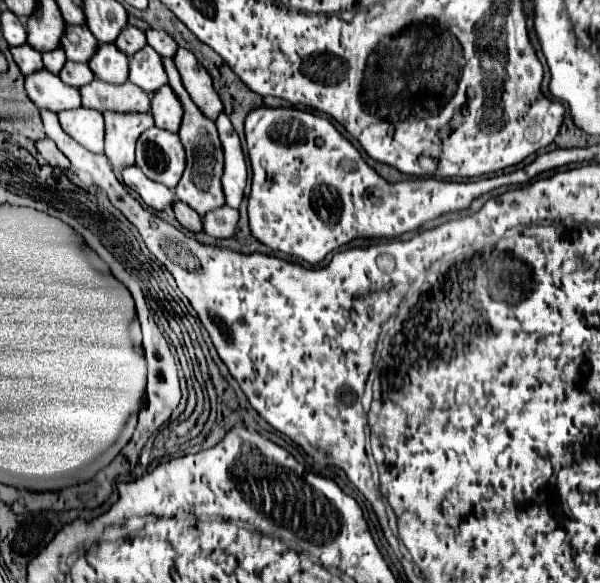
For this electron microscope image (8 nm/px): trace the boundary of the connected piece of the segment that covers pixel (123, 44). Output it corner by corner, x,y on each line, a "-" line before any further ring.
127,25
127,27
119,33
119,37
115,39
115,45
117,45
125,55
137,53
145,43
147,43
147,41
145,41
145,33
143,33
141,29
133,27
133,25

